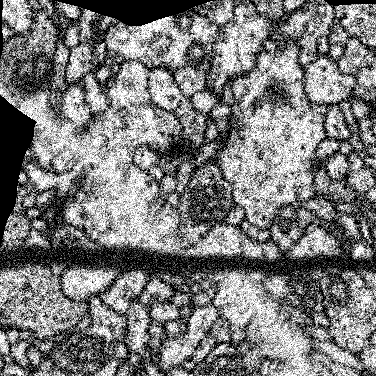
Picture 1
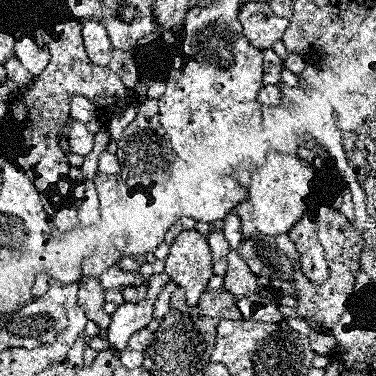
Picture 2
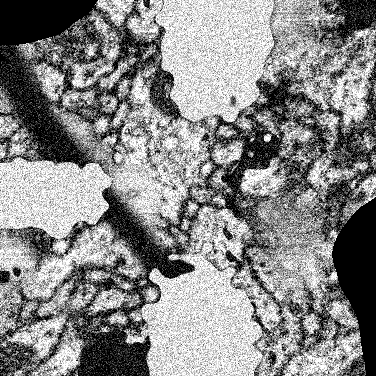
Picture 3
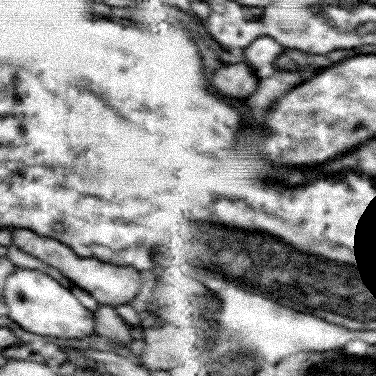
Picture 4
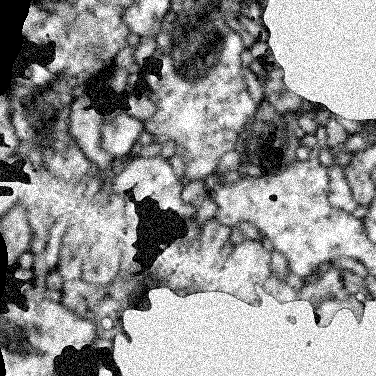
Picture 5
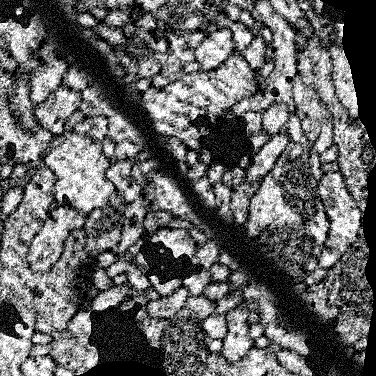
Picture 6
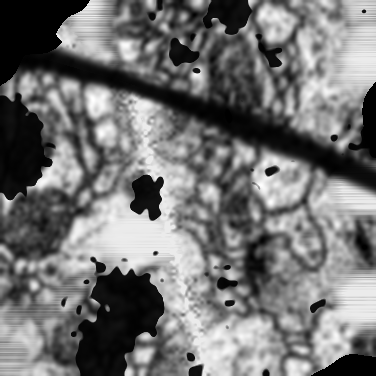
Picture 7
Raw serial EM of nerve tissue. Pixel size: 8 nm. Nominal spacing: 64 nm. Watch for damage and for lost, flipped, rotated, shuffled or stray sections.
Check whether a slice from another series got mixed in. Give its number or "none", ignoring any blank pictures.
4

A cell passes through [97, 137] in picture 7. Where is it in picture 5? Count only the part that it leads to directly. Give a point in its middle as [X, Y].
[337, 135]

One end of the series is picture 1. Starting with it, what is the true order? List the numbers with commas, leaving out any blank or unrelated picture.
1, 2, 3, 5, 6, 7

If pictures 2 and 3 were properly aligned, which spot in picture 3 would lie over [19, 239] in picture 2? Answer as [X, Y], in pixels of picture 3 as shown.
[44, 242]

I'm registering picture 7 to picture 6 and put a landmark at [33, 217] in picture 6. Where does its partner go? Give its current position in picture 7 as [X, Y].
[328, 218]

